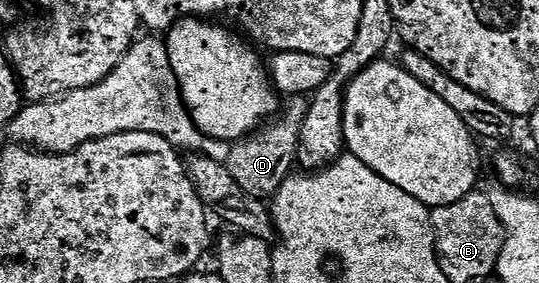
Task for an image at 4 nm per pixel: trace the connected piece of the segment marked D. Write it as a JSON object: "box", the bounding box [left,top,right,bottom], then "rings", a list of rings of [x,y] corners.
{"box":[226,98,308,201],"rings":[[[289,98],[278,117],[273,118],[260,130],[253,131],[251,135],[238,139],[232,144],[226,164],[228,172],[230,177],[234,177],[234,181],[238,181],[238,185],[242,185],[245,193],[250,193],[250,197],[258,197],[265,201],[271,200],[276,190],[293,174],[298,163],[300,130],[308,113],[308,107],[307,98]]]}

